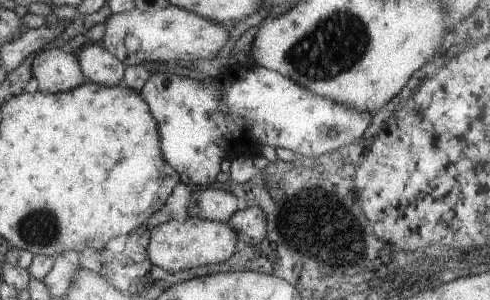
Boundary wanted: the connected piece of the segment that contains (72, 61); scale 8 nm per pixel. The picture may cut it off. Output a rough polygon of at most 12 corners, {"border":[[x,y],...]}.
{"border":[[47,46],[33,61],[38,91],[65,92],[86,83],[70,50]]}

